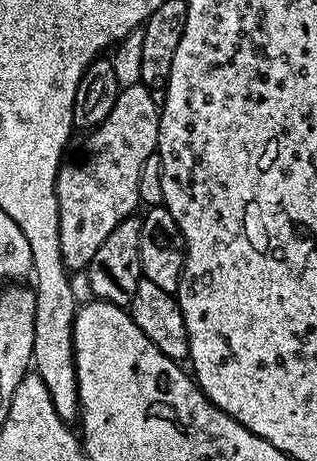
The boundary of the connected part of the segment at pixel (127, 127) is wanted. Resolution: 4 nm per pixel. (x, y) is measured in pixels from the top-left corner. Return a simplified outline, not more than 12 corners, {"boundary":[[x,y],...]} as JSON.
{"boundary":[[120,88],[59,166],[63,264],[86,270],[140,208],[160,102]]}

